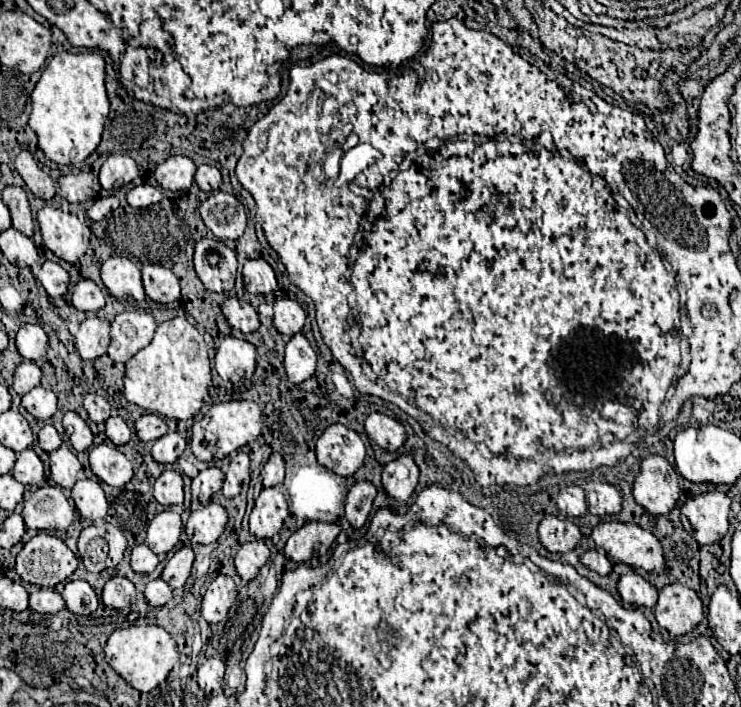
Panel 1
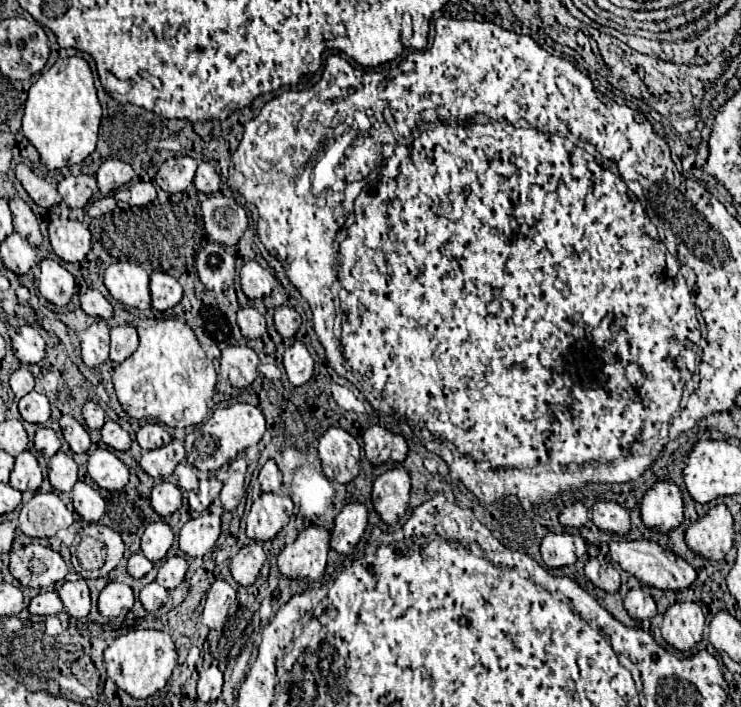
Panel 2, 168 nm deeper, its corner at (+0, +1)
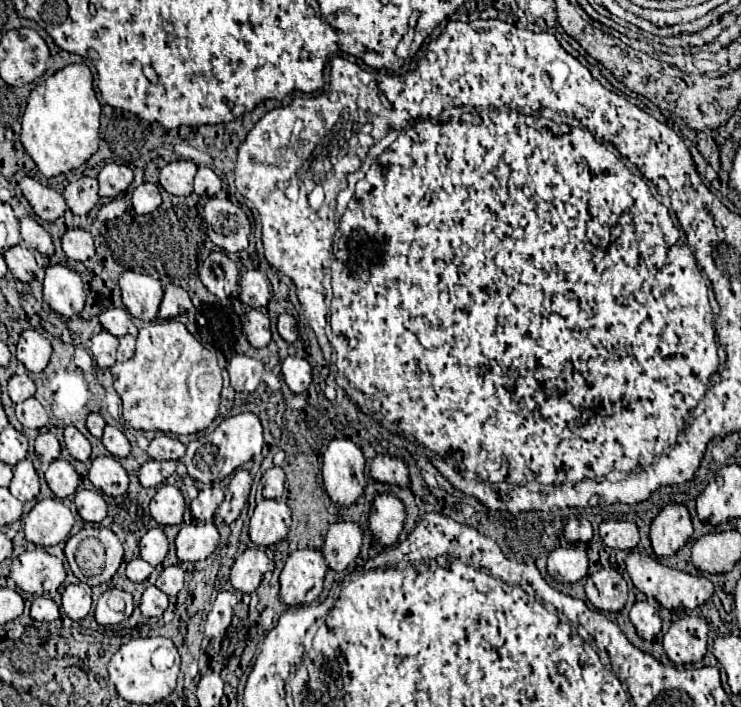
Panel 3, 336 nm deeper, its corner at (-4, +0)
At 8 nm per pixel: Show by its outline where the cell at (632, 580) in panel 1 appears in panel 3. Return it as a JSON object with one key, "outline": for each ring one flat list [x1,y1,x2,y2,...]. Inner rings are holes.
{"outline":[[637,601,631,607,629,617,631,617,631,623,635,625,639,637,643,637,643,639,653,639,661,631,659,611,647,601]]}

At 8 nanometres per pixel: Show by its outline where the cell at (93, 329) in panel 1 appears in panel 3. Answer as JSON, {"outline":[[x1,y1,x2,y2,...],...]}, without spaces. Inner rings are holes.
{"outline":[[103,329,101,333,91,337,89,351,99,367,113,367,115,353,117,353,117,337]]}

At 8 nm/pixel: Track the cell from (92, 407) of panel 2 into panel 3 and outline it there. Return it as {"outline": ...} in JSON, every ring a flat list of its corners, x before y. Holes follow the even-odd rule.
{"outline":[[91,413,89,417,87,417,87,429,89,429,89,433,93,435,93,437,101,437,103,435,103,427,105,427,105,419,99,415,99,413]]}

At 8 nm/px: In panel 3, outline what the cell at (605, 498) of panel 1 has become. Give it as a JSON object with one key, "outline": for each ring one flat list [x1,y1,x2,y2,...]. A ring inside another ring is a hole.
{"outline":[[603,521,599,525,599,535,605,545,613,549,633,549,639,543,639,529,633,521]]}

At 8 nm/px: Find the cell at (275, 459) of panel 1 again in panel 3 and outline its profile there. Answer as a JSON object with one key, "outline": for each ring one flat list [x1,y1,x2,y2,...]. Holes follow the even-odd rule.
{"outline":[[271,467,265,471,265,485,263,485,263,495,267,499,279,499,285,489,285,473,281,467]]}

